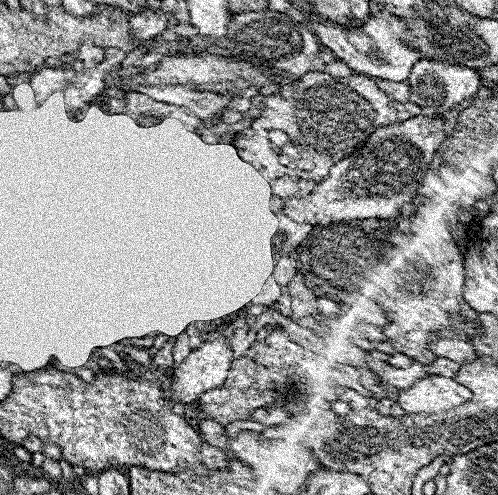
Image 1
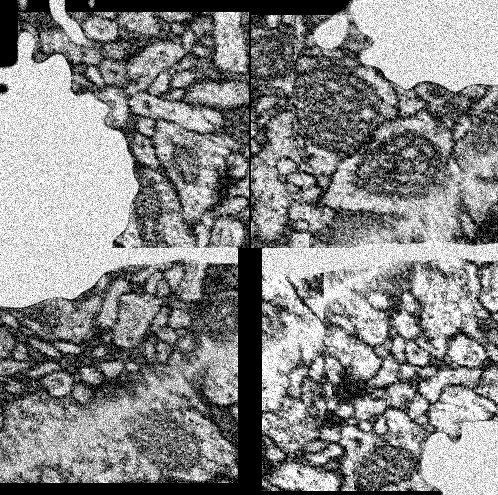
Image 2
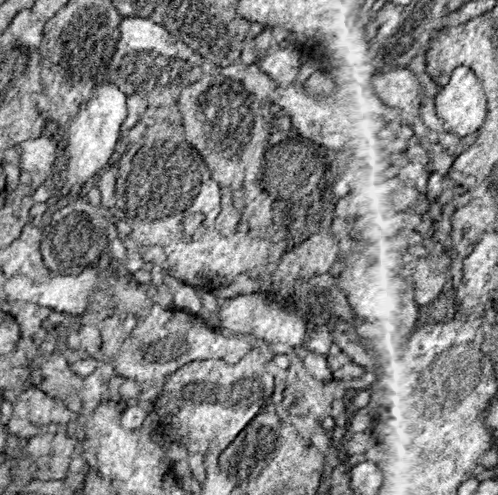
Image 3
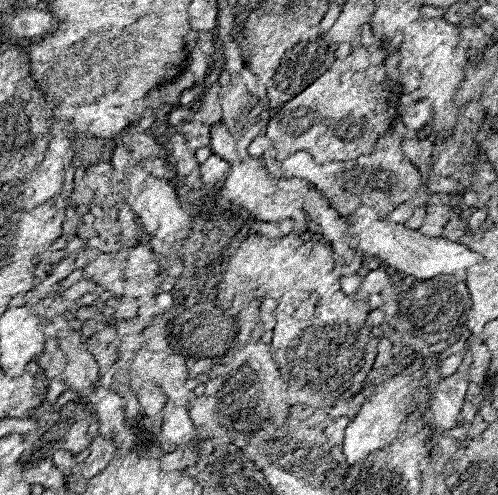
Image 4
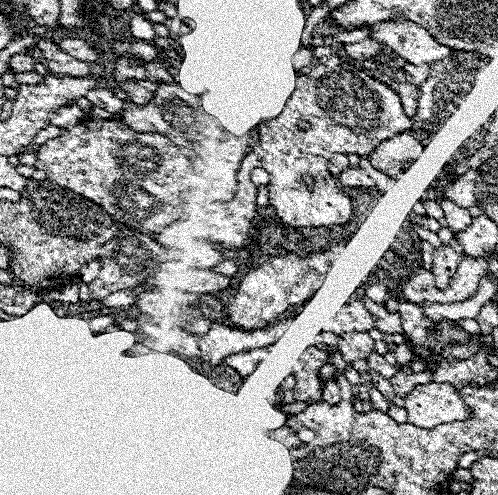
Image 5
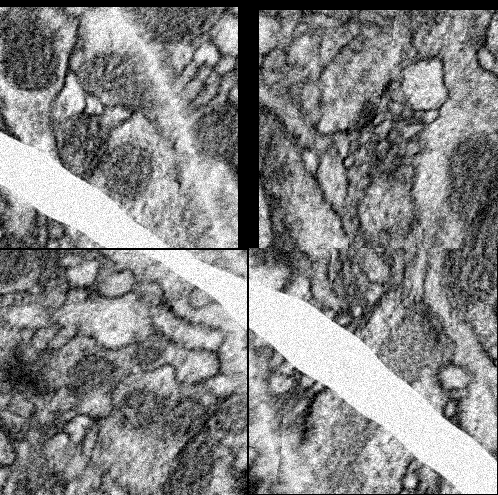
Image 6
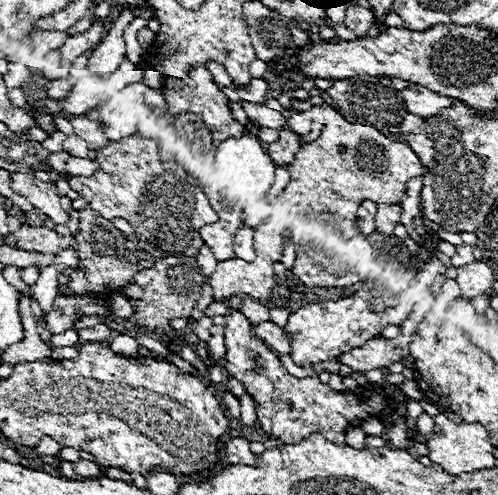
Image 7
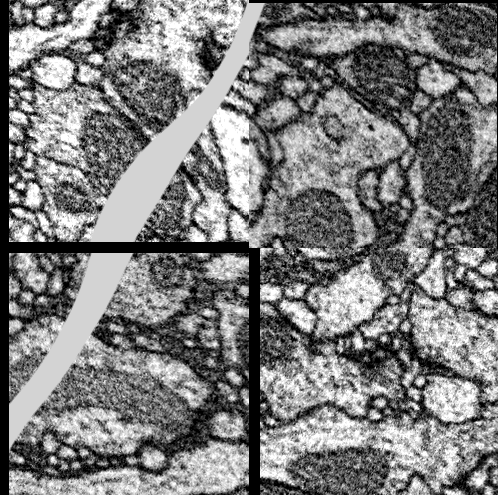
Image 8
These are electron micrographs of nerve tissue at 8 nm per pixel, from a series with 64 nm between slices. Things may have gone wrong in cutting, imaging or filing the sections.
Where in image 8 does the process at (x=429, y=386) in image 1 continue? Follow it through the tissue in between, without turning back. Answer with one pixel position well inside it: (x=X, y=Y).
(x=455, y=400)

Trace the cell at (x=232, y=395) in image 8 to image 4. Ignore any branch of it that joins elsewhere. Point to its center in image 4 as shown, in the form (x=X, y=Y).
(x=140, y=146)

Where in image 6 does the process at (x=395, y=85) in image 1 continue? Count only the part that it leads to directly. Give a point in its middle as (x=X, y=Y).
(x=94, y=106)

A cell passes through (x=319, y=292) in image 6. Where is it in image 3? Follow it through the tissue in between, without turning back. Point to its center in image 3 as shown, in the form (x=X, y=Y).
(x=356, y=352)

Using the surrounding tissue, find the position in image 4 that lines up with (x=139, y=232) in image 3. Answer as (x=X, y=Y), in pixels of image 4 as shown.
(x=361, y=310)

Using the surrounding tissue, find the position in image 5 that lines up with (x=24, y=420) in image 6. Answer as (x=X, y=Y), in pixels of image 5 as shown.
(x=109, y=47)

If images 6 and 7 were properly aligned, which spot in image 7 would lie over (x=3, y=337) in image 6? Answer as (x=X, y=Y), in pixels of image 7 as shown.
(x=201, y=37)

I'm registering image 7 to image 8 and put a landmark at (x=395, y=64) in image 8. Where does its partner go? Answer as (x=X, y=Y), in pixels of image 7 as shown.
(x=385, y=89)

